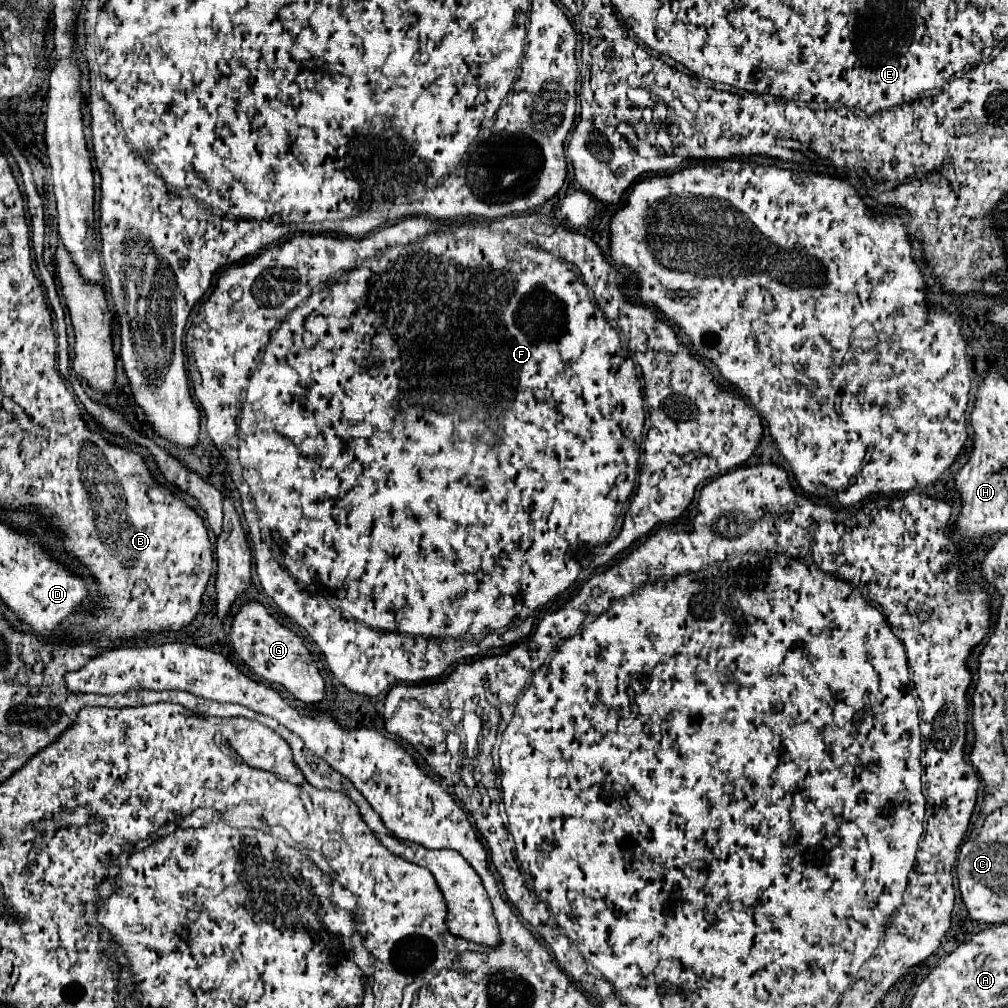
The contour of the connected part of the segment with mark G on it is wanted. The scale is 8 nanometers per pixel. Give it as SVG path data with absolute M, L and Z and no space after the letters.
M247 602L239 606L231 624L231 644L237 656L267 682L283 684L295 698L307 704L323 700L325 682L311 658L311 652L305 648L301 638L287 626L281 626L263 604Z

